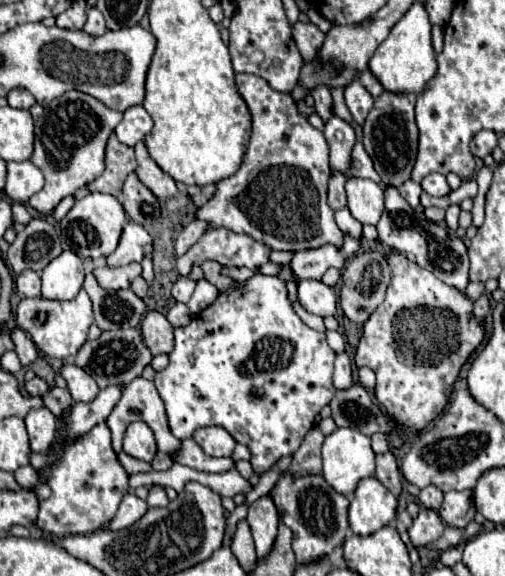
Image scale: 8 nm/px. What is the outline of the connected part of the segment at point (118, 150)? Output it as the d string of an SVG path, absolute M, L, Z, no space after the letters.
M115 134L109 136L107 152L105 152L105 172L91 184L87 184L89 192L105 192L115 198L121 198L121 186L127 174L137 168L133 148L127 148L117 140Z

